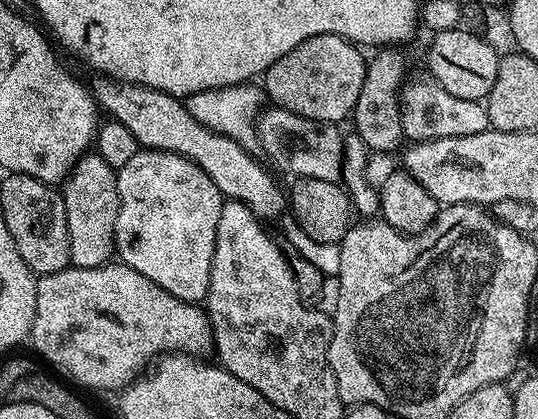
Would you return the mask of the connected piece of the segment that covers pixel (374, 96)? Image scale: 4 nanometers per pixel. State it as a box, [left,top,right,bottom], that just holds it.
[351,46,408,153]

